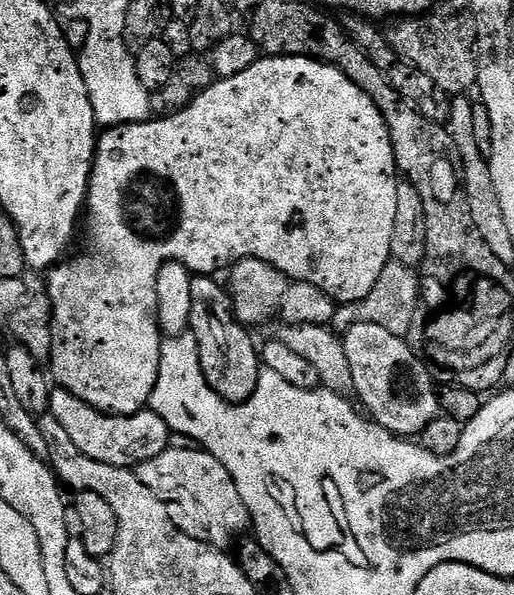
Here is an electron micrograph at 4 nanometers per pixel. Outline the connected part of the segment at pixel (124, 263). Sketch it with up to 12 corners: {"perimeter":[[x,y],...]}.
{"perimeter":[[260,56],[98,134],[54,384],[148,408],[166,261],[339,305],[393,260],[391,136]]}

